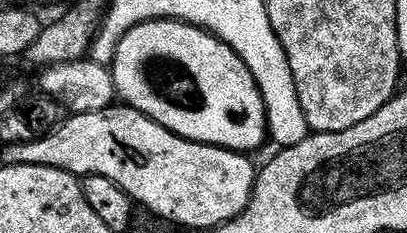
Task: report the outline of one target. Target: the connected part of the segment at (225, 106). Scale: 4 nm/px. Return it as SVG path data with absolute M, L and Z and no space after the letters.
M149 18L143 20L140 24L135 24L126 34L122 34L116 41L116 50L110 56L110 69L113 76L113 84L116 87L116 96L129 108L136 108L142 114L154 118L162 126L166 126L174 134L178 134L187 140L197 140L203 144L217 144L219 148L234 148L238 152L245 154L251 153L251 148L259 146L263 140L266 140L266 114L264 113L264 103L262 94L242 58L226 42L222 42L217 36L205 28L199 28L197 24L189 22L184 18Z

